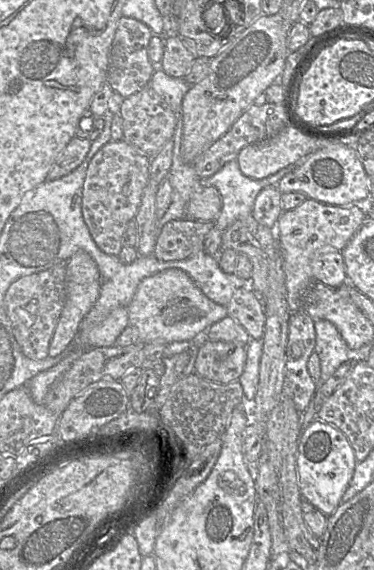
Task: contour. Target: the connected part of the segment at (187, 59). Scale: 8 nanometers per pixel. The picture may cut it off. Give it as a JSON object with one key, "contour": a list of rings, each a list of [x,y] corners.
{"contour":[[[163,36],[164,52],[160,68],[169,76],[185,78],[195,56],[187,48],[180,36]]]}

